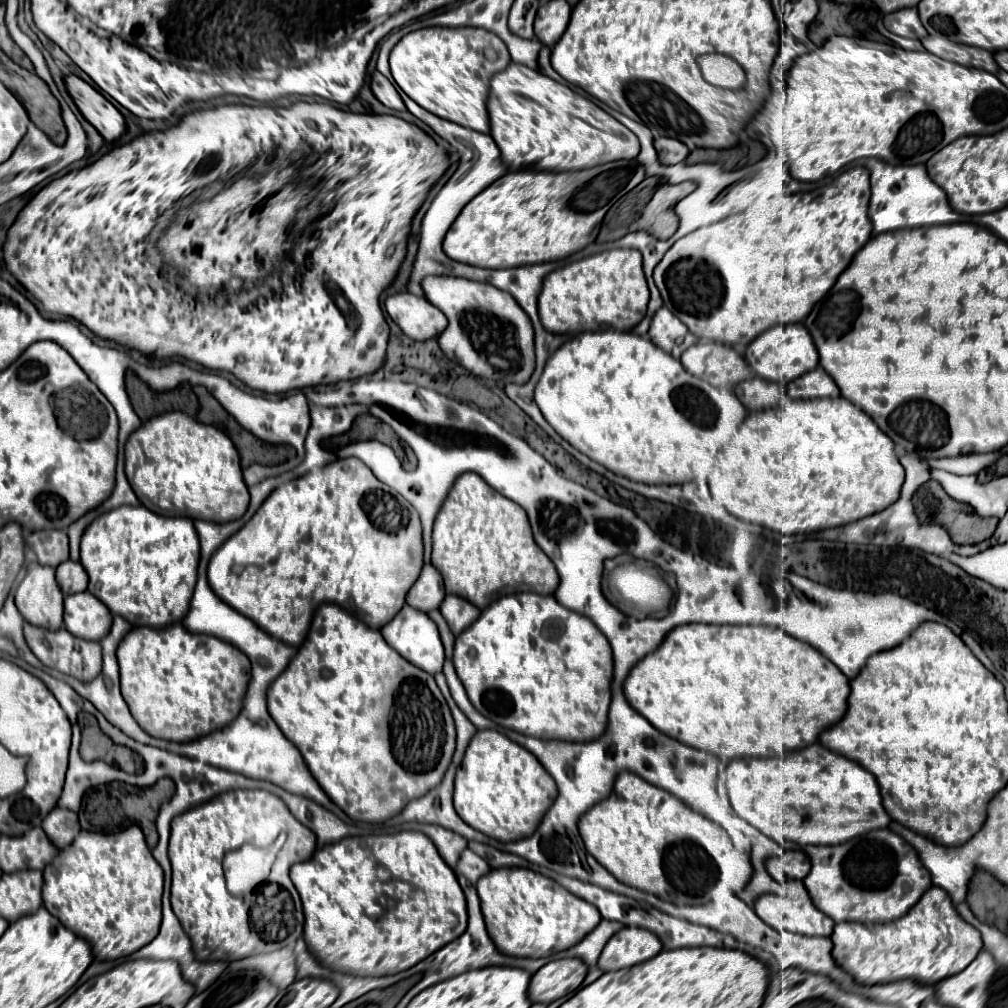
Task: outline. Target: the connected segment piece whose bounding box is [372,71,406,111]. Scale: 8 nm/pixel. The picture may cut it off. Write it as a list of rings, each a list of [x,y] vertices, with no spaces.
[[[374,71],[372,75],[372,91],[376,95],[376,99],[386,105],[388,109],[394,109],[394,111],[406,111],[406,105],[402,101],[402,97],[398,95],[396,87],[378,71]]]

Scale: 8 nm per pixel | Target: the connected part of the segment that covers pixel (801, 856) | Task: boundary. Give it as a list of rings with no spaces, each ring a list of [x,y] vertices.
[[[790,851],[784,857],[770,857],[766,869],[780,883],[788,879],[804,879],[810,871],[810,859],[804,851]]]

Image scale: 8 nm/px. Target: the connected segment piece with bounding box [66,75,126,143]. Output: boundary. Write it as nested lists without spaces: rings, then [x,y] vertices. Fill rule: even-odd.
[[[66,75],[66,87],[82,115],[98,129],[98,133],[108,143],[116,141],[126,133],[124,115],[100,91],[96,91],[92,85],[76,75]]]

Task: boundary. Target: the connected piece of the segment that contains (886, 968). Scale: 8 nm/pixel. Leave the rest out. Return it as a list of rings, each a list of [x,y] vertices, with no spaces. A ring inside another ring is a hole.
[[[932,885],[904,917],[890,923],[836,923],[832,943],[836,965],[862,985],[890,983],[896,979],[916,979],[918,983],[934,985],[944,977],[960,973],[982,949],[978,931],[962,921],[948,893],[936,885]]]

